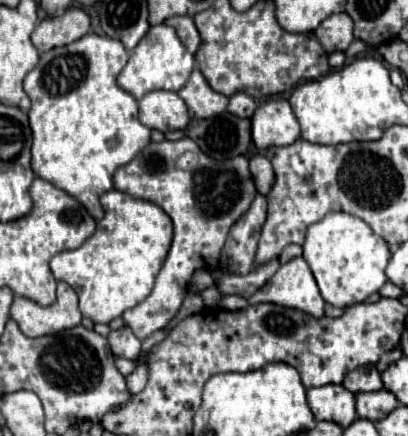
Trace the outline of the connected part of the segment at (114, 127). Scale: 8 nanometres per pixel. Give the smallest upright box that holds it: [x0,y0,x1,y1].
[23,33,151,221]

